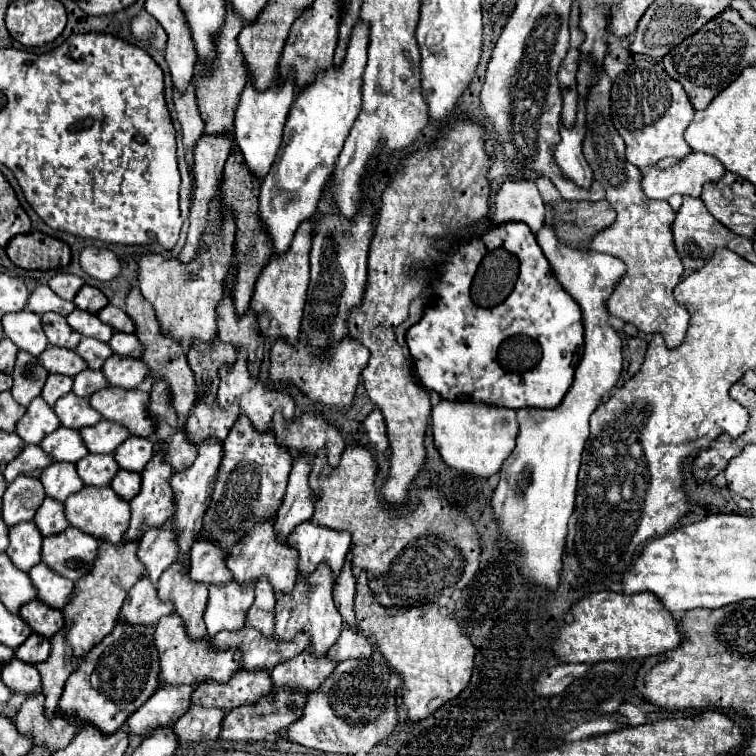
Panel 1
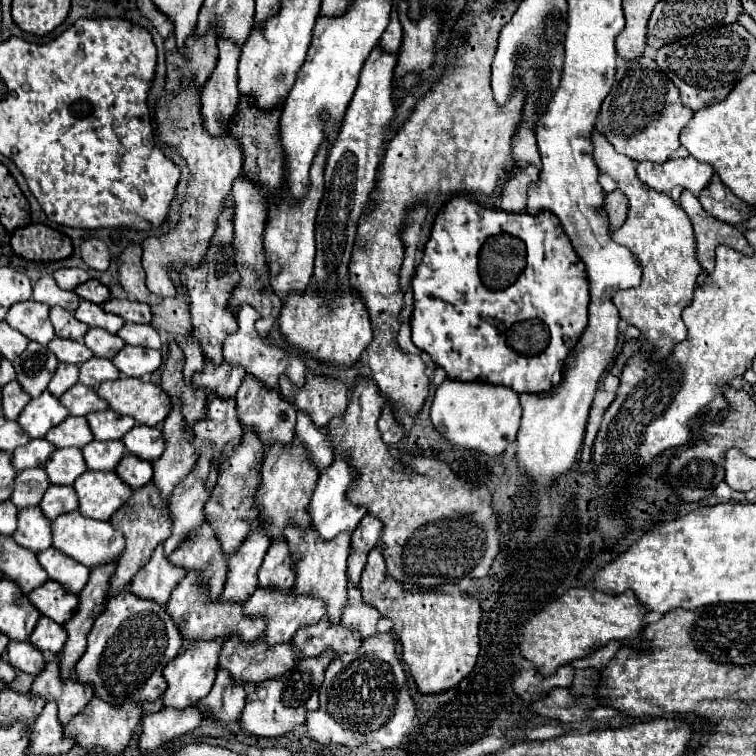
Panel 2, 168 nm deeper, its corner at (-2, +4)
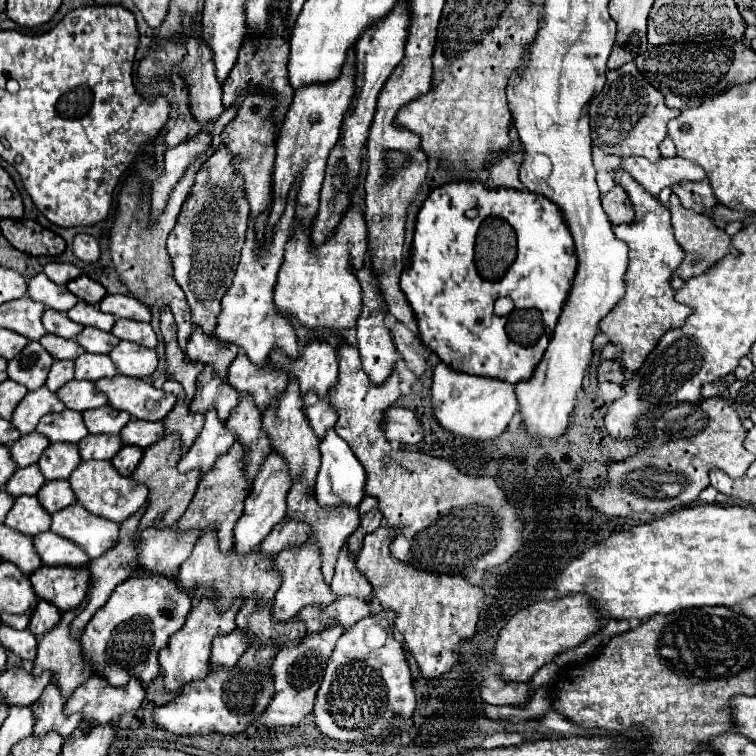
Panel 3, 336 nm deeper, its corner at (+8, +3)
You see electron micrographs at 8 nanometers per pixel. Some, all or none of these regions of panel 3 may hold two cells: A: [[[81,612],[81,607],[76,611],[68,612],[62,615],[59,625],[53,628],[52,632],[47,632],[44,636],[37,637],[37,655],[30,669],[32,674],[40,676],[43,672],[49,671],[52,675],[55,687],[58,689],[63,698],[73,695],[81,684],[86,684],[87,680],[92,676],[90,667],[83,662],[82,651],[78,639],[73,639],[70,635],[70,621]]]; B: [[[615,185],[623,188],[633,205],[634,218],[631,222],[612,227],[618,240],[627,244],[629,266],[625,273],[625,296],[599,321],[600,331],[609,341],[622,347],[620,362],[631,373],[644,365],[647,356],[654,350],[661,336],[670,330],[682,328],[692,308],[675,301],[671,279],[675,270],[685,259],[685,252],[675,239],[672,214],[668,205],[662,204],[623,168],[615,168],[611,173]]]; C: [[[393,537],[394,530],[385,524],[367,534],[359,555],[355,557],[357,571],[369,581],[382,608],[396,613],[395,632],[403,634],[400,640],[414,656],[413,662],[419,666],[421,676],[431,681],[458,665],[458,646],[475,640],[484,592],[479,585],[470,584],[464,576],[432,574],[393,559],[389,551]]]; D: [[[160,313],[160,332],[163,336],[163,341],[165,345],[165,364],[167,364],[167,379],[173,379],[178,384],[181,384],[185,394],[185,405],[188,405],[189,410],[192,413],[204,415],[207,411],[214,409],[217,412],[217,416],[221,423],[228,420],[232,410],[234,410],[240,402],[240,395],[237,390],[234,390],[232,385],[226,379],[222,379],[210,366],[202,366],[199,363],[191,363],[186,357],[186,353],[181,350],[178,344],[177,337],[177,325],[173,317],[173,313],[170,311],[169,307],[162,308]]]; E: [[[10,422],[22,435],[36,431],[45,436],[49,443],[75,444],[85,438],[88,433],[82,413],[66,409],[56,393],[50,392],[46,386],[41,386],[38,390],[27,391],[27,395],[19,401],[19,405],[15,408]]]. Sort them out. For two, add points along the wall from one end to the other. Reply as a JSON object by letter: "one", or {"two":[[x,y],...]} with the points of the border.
{"A":"one","B":"one","C":"one","D":{"two":[[204,367],[196,377],[196,387],[190,405]]},"E":{"two":[[65,409],[59,412],[47,413],[37,423],[36,430]]}}

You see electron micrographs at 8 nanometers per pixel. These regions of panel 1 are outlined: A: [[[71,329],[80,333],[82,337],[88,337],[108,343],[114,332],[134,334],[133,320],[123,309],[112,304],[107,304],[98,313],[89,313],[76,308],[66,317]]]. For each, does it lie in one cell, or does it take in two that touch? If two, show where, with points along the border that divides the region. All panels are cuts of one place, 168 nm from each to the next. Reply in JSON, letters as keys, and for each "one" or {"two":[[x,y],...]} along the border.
{"A":{"two":[[96,313],[96,316],[102,322],[107,323],[114,331]]}}

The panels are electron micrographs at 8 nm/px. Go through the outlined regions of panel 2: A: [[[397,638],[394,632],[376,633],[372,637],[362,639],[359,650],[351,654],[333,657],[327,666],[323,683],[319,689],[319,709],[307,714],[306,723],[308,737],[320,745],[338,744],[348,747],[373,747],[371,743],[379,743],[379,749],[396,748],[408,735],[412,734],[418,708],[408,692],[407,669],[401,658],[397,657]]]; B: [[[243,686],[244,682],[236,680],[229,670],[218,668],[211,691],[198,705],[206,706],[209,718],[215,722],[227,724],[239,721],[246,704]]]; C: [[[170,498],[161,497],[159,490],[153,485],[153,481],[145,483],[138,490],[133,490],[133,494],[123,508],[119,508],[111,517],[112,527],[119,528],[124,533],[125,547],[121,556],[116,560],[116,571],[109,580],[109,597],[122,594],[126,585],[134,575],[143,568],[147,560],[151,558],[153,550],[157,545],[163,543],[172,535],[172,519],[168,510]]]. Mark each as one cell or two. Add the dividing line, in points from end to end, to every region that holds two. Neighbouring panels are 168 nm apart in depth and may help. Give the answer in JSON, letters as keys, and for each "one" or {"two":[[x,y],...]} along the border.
{"A":"one","B":"one","C":"one"}

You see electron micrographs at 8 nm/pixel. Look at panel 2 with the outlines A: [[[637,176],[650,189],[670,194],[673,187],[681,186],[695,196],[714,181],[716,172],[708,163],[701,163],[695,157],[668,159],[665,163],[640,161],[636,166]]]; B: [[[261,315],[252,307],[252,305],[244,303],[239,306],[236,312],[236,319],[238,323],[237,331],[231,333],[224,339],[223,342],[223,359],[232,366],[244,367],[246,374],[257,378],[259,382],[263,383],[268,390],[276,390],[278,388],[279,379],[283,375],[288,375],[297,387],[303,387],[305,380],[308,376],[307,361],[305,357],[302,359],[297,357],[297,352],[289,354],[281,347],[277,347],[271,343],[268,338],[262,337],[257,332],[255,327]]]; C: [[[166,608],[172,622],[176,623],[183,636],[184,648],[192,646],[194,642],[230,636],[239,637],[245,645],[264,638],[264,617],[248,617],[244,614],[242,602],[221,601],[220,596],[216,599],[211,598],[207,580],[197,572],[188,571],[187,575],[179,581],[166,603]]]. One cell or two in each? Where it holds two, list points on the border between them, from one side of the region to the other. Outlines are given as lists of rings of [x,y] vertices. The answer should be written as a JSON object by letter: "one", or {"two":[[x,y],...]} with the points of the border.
{"A":"one","B":"one","C":"one"}

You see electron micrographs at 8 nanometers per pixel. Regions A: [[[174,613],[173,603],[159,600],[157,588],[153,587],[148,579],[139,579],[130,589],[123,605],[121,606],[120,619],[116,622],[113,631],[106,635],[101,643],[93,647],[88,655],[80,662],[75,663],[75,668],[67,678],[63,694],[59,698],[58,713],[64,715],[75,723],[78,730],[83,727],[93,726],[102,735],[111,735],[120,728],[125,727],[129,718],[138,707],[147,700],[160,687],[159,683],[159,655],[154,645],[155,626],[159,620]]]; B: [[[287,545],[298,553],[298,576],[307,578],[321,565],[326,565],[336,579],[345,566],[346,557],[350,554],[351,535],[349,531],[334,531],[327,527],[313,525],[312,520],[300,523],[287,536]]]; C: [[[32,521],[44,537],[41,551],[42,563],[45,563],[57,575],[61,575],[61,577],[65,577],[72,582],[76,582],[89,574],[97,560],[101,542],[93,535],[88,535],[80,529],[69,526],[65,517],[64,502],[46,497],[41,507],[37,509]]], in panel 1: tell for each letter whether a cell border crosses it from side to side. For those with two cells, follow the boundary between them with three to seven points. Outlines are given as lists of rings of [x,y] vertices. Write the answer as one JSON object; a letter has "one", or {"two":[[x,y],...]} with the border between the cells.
{"A":{"two":[[120,618],[133,624],[154,626]]},"B":"one","C":{"two":[[70,526],[61,532],[48,534],[44,537]]}}

